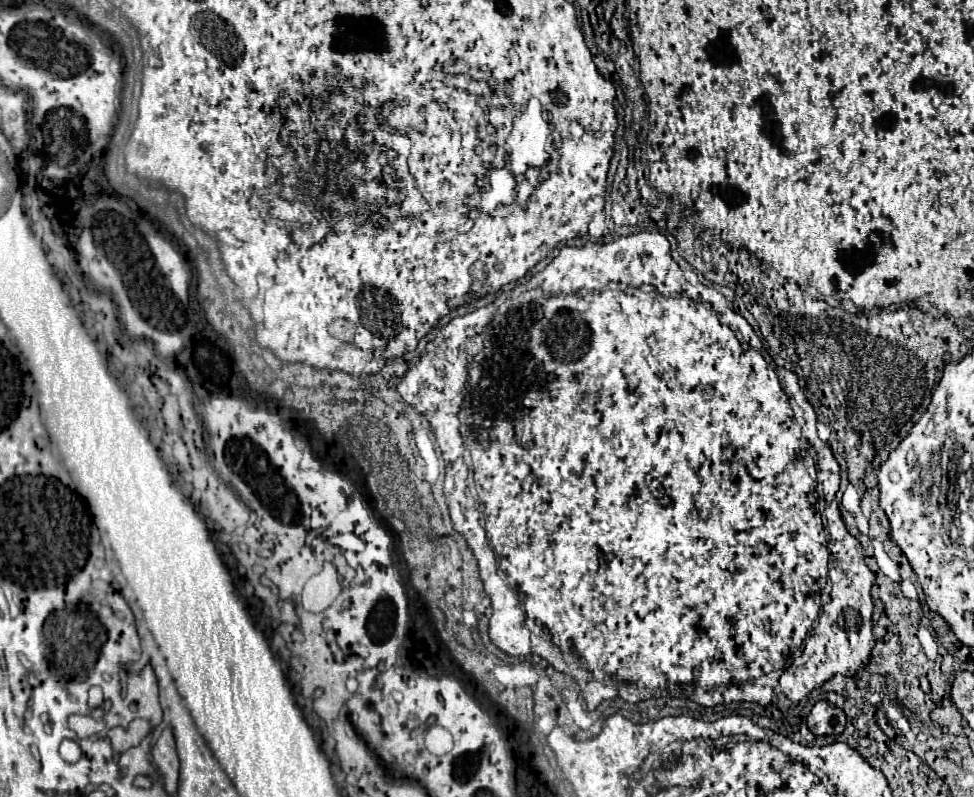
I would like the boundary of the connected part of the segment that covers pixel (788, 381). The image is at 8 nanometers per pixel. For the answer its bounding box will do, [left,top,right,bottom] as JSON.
[778,368,804,398]

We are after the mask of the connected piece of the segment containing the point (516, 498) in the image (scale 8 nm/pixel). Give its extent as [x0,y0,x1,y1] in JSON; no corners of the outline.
[398,232,874,710]

